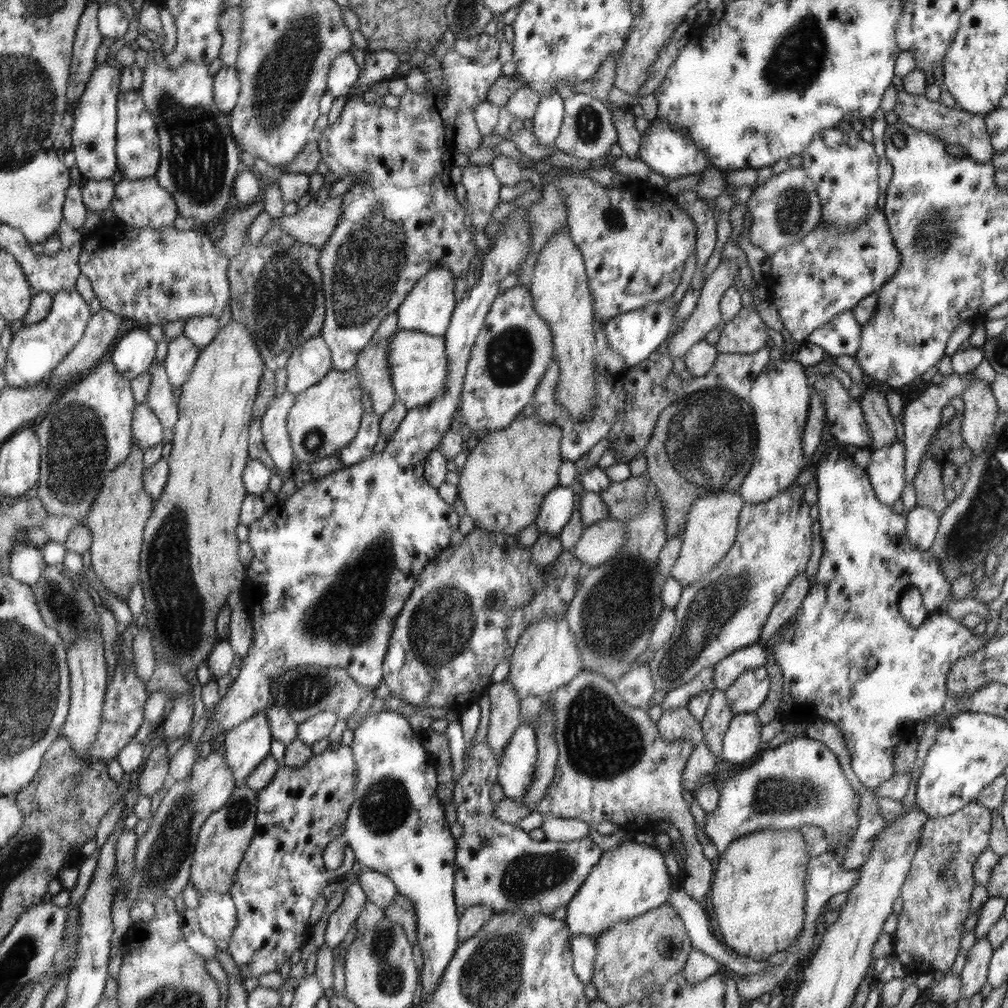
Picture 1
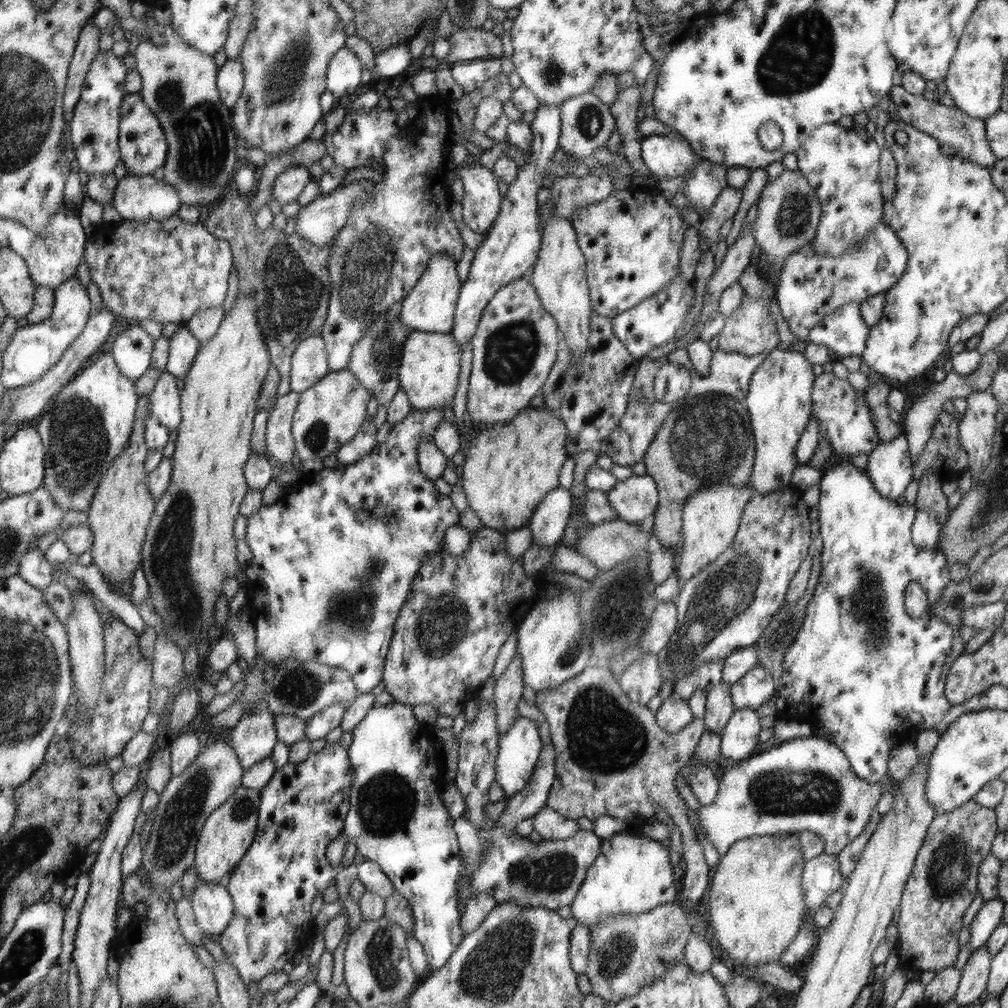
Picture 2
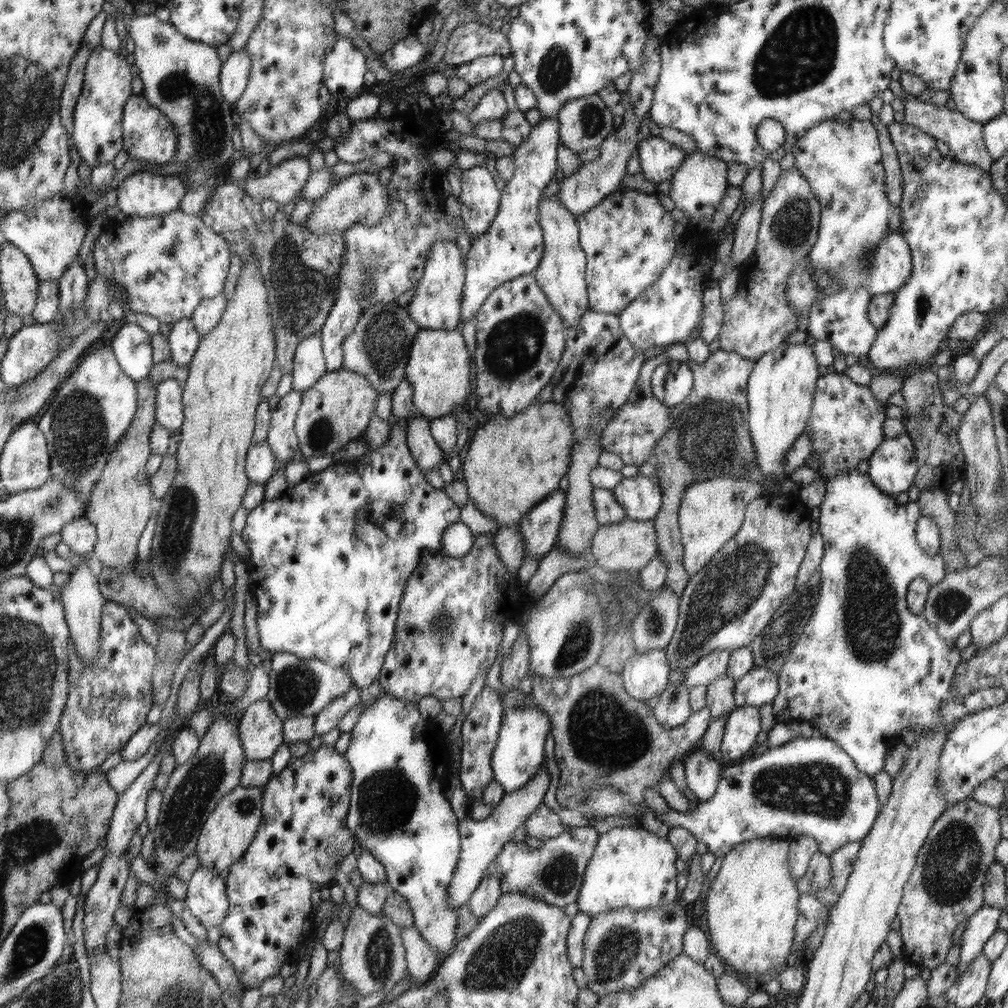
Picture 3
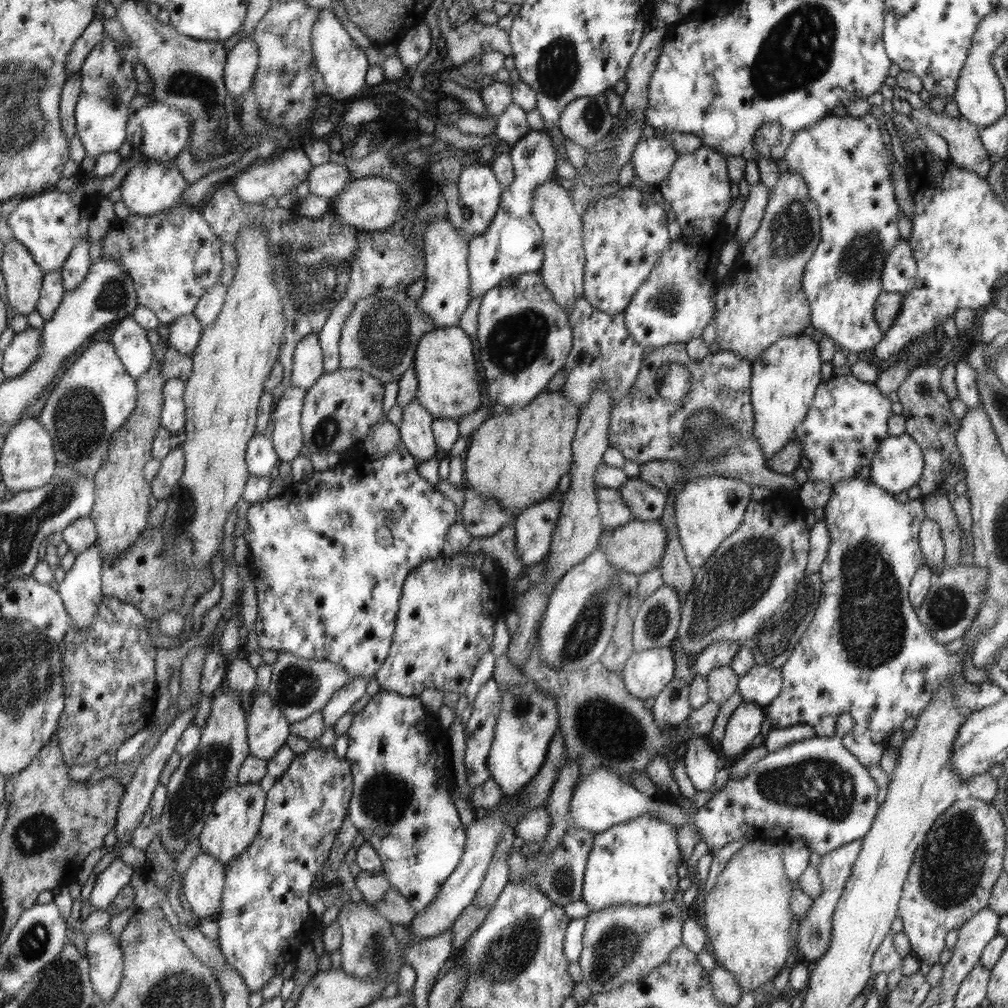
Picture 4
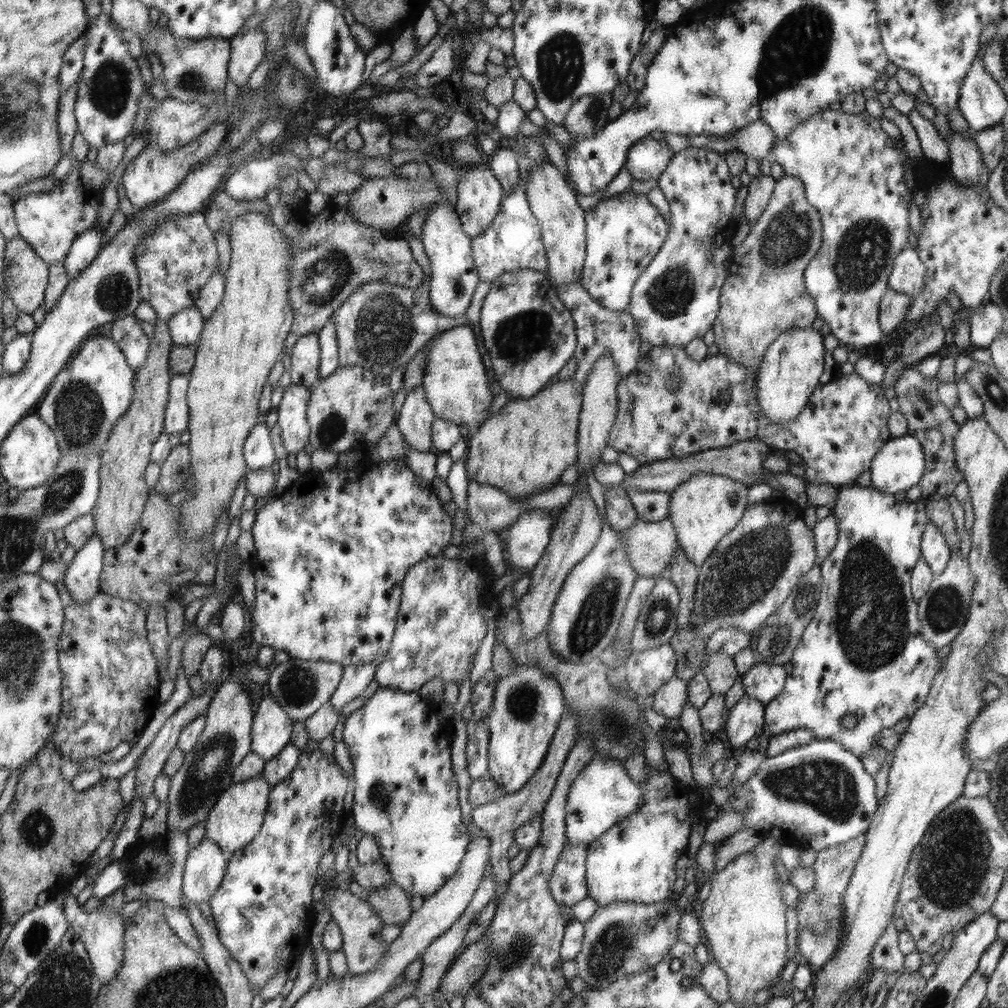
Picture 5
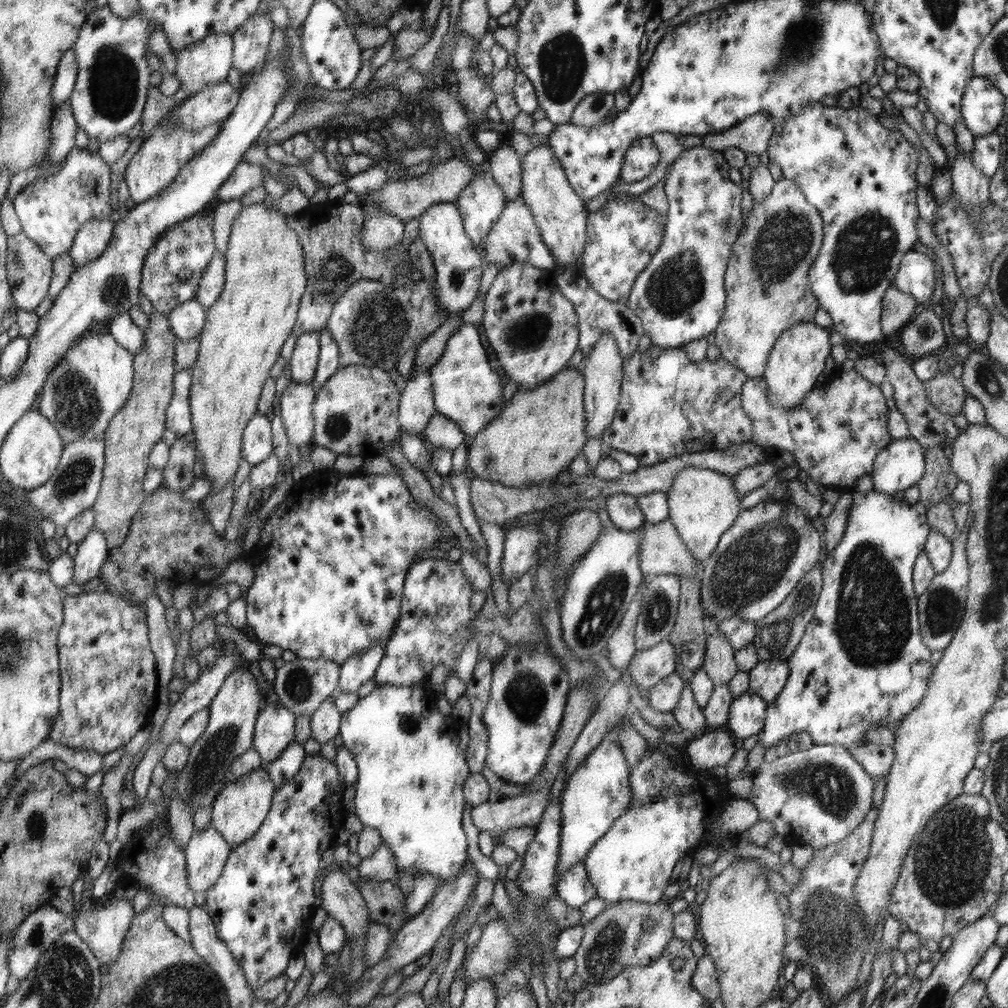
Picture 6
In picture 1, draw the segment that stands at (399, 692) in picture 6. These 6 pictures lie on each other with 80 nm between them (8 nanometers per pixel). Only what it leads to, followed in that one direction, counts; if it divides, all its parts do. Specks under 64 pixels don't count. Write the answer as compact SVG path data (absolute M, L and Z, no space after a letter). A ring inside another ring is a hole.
M383 709L367 717L366 721L354 730L353 755L357 760L359 778L355 790L355 802L349 812L349 820L342 836L333 840L326 848L324 863L330 870L336 870L343 858L342 849L354 848L361 866L367 866L387 876L397 891L409 897L417 911L417 939L423 954L421 972L422 994L431 994L439 986L449 963L459 947L460 919L456 915L456 893L453 891L456 882L456 838L452 838L450 828L444 820L443 805L436 798L436 768L434 758L422 746L424 731L416 734L410 728L408 718L402 713Z

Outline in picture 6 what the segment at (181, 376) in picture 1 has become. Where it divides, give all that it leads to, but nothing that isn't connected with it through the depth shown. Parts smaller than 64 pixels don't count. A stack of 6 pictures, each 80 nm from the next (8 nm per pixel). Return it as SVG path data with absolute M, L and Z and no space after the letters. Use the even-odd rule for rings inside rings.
M194 299L179 304L168 314L169 323L178 341L199 338L208 319L208 312L200 301Z

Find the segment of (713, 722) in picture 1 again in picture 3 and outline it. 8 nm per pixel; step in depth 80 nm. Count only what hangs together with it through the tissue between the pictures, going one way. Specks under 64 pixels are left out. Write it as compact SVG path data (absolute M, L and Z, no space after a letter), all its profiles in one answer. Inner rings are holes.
M722 675L707 687L707 707L713 718L721 718L736 708L736 681Z

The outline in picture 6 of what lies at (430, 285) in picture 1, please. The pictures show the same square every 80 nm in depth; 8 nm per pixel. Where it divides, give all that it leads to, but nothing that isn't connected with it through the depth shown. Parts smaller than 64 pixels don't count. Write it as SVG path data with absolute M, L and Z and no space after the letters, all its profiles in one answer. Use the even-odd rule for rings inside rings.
M452 202L434 204L417 218L419 237L432 257L435 268L436 303L448 313L466 311L481 288L481 276L488 266L473 239L465 231L461 210Z

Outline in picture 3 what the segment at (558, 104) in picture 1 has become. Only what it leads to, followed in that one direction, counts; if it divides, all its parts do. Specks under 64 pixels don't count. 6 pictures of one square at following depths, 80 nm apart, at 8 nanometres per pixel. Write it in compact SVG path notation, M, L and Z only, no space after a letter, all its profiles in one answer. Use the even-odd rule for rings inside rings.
M542 117L533 126L528 139L515 148L511 156L515 160L516 171L513 178L506 182L501 197L500 211L492 226L484 235L477 235L471 243L466 260L466 286L461 302L461 322L481 310L485 300L501 284L530 275L540 266L544 254L544 229L538 224L538 204L542 191L550 184L556 174L556 148L558 148L558 119Z

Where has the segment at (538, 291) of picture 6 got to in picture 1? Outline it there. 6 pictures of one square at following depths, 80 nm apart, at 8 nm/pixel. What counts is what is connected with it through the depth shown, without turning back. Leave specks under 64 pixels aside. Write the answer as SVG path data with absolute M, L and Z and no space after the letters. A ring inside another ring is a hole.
M514 286L499 294L469 359L461 395L463 423L472 432L494 432L506 428L536 394L542 375L553 361L554 337L549 324L536 311L526 286Z

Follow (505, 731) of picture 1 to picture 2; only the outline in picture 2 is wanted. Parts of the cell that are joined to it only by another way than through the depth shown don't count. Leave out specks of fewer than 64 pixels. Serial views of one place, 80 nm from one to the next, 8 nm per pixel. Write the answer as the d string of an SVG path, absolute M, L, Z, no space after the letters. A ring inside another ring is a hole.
M515 654L513 661L508 665L504 673L502 673L501 677L498 678L496 682L496 687L494 688L494 701L496 701L496 711L497 711L497 722L498 722L498 735L500 735L499 740L501 740L501 736L504 736L506 730L509 729L511 724L514 724L514 721L519 718L518 713L518 702L520 702L520 698L523 696L523 687L524 681L522 681L522 673L521 673L521 660L519 659L519 654Z

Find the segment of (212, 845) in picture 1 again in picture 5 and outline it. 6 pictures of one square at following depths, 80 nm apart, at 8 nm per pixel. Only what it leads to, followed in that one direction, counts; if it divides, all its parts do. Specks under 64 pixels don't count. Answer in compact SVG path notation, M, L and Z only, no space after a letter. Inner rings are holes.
M262 774L242 783L230 785L217 800L205 821L205 837L213 840L213 843L228 853L228 856L242 850L261 831L266 811L269 808L269 792L271 790L272 786Z

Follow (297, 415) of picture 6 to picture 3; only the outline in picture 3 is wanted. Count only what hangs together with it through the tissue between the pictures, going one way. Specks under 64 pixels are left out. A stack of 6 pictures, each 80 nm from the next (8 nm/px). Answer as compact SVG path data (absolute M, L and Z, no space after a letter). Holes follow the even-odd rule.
M293 390L281 397L276 408L270 412L271 423L267 443L280 466L294 460L300 453L300 440L296 433L297 412L301 408L302 392Z

